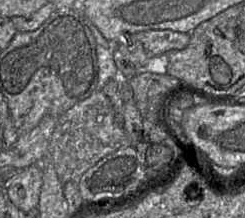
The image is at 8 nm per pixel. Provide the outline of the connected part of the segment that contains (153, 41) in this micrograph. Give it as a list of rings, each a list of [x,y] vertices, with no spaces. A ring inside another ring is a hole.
[[[145,30],[130,35],[131,41],[140,42],[147,53],[160,55],[169,50],[181,50],[190,41],[190,33],[173,30]]]

